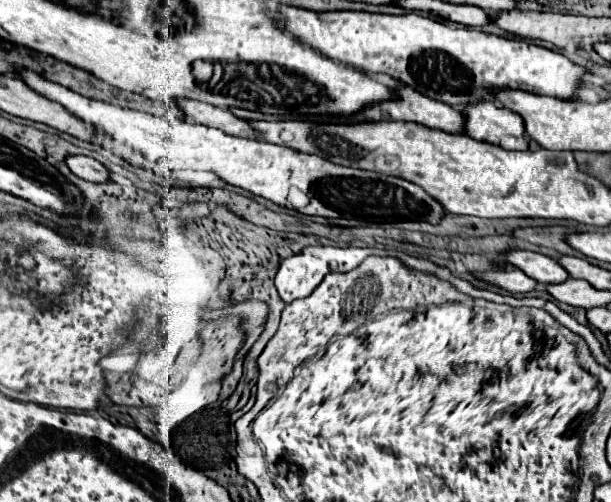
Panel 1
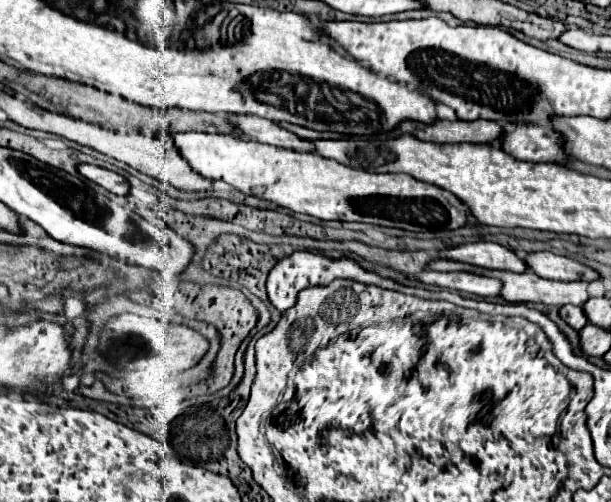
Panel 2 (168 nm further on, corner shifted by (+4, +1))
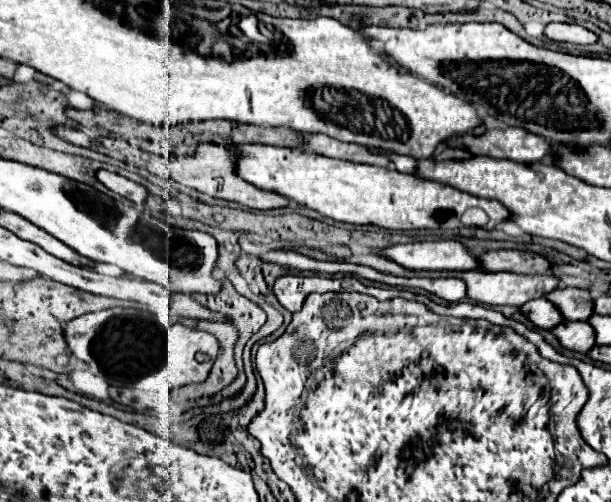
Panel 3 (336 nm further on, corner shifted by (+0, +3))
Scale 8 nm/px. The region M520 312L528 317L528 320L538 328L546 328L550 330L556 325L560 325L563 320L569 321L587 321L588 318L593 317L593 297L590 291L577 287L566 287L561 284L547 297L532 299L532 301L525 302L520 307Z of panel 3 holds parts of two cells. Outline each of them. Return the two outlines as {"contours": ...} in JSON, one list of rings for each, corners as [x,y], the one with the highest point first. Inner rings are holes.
{"contours":[[[[561,284],[547,294],[548,301],[554,303],[564,320],[587,321],[593,317],[593,297],[590,291]]],[[[547,297],[532,299],[520,307],[520,312],[528,317],[528,320],[538,328],[550,330],[564,320],[563,315],[554,303]]]]}

